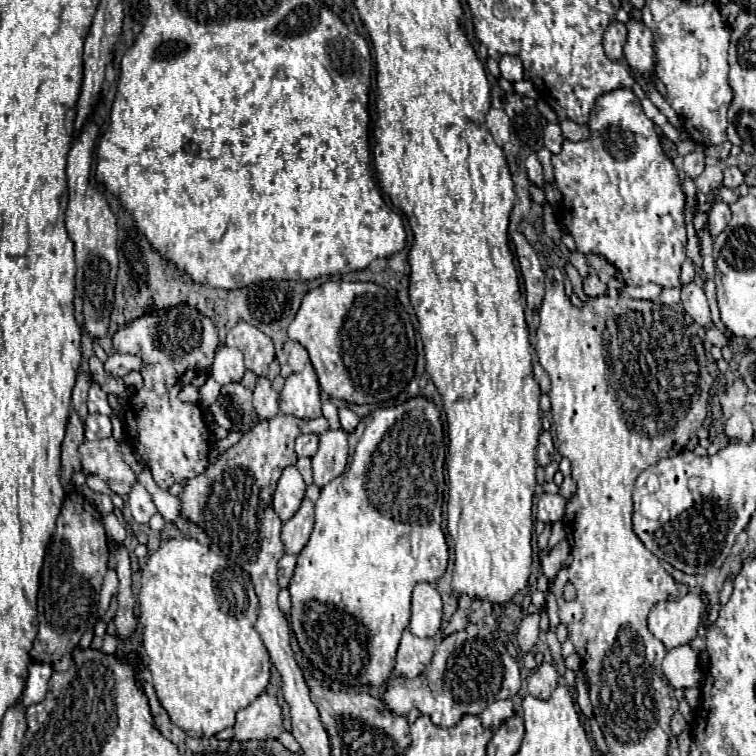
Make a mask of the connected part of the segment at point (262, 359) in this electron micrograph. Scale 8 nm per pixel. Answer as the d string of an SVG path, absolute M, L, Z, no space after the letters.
M238 322L226 336L226 346L238 348L246 358L246 368L252 370L256 376L262 376L268 368L268 356L270 364L274 360L274 344L262 330L256 326L250 326L248 322Z

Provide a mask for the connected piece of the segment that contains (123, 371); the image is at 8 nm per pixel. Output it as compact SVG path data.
M112 354L106 362L104 362L104 370L114 376L114 378L122 378L132 370L140 370L140 358L138 356L130 356L130 354Z

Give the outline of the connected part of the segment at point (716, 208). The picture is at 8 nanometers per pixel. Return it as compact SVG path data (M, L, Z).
M722 200L714 202L714 206L710 210L710 220L708 220L708 228L710 228L712 238L716 238L726 228L728 222L730 222L730 206Z

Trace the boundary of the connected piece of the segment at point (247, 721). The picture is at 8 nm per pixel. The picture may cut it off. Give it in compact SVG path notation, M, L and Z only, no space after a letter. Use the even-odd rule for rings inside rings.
M262 692L250 706L236 714L234 740L268 740L280 738L282 728L282 708L276 696Z

